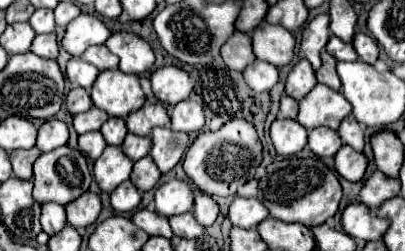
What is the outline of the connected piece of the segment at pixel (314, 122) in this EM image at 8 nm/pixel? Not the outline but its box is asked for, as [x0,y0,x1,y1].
[296,84,352,130]

